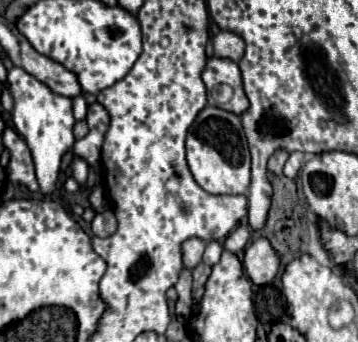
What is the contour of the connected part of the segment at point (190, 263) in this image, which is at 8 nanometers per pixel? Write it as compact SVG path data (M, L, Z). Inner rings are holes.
M191 238L191 240L183 242L183 264L185 264L185 268L193 270L201 262L203 252L205 252L205 242L203 240Z

